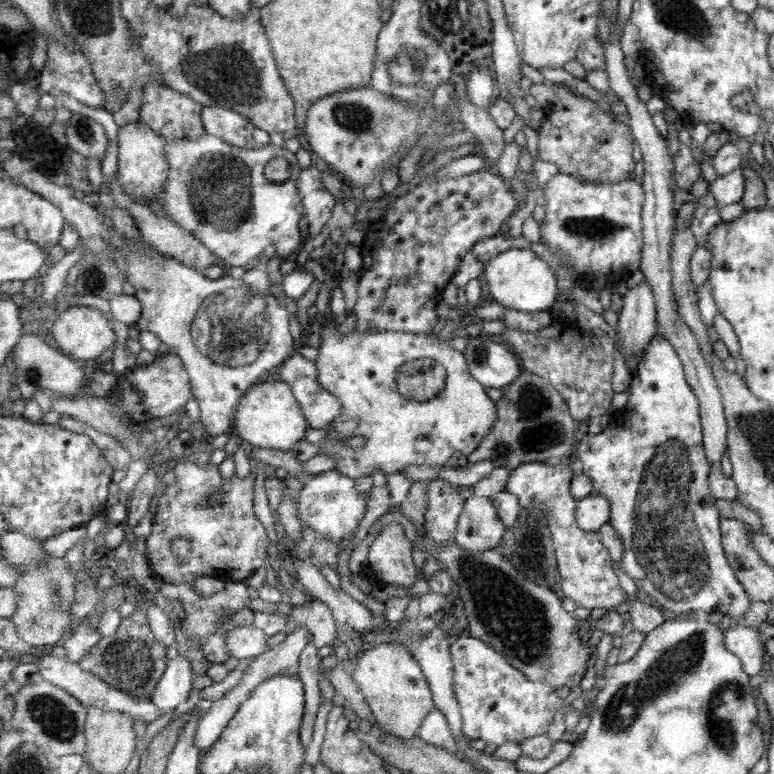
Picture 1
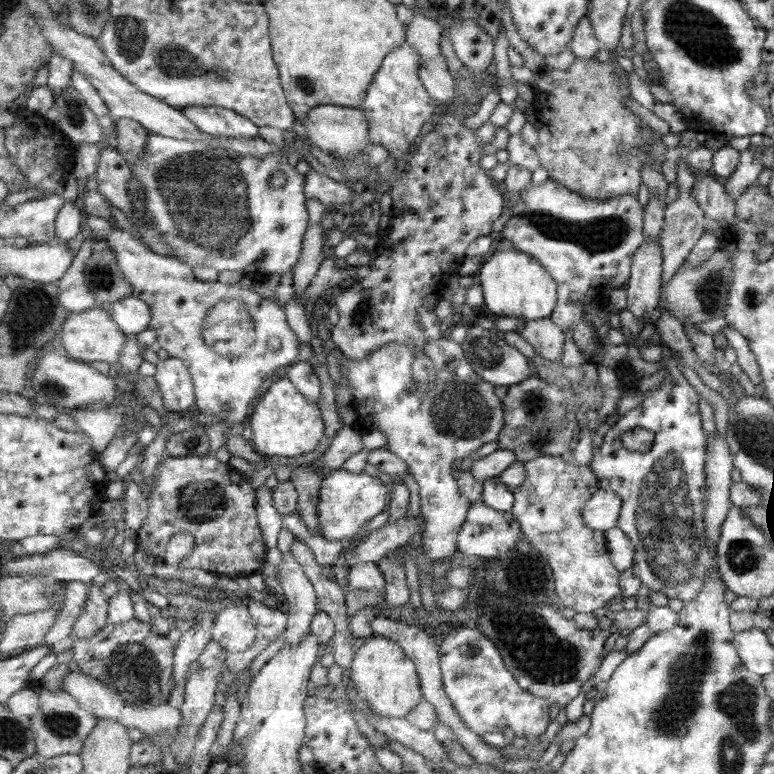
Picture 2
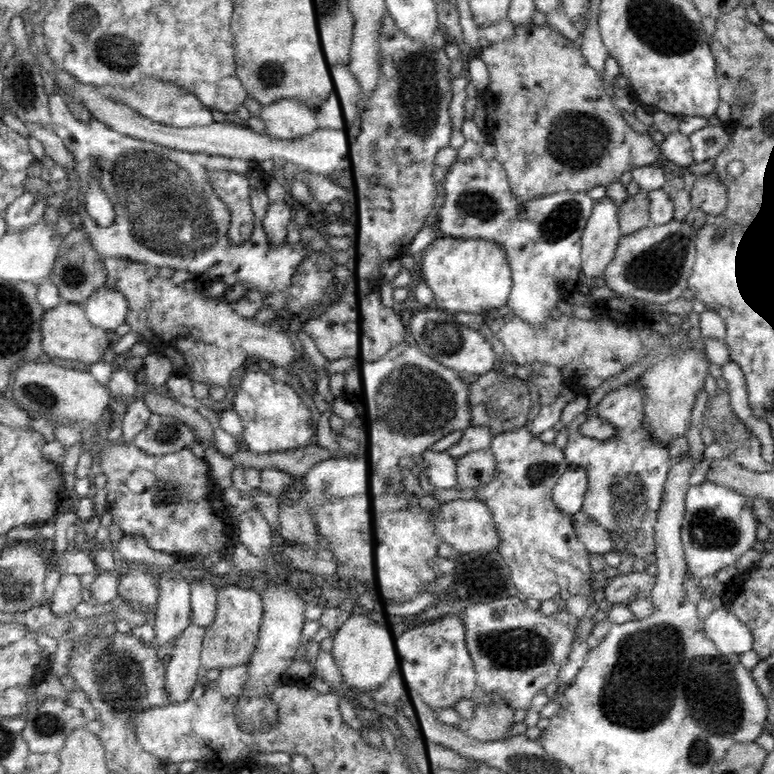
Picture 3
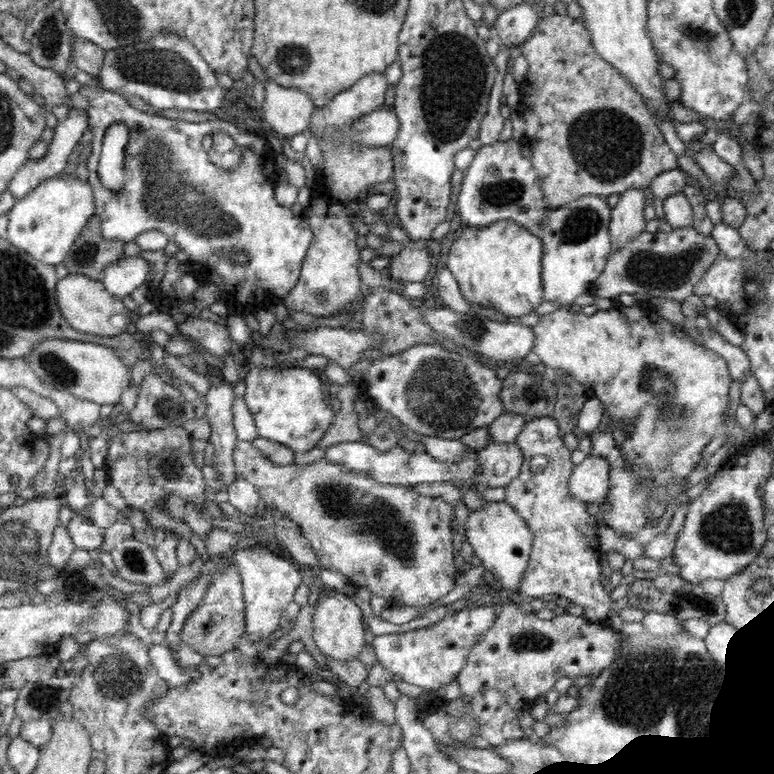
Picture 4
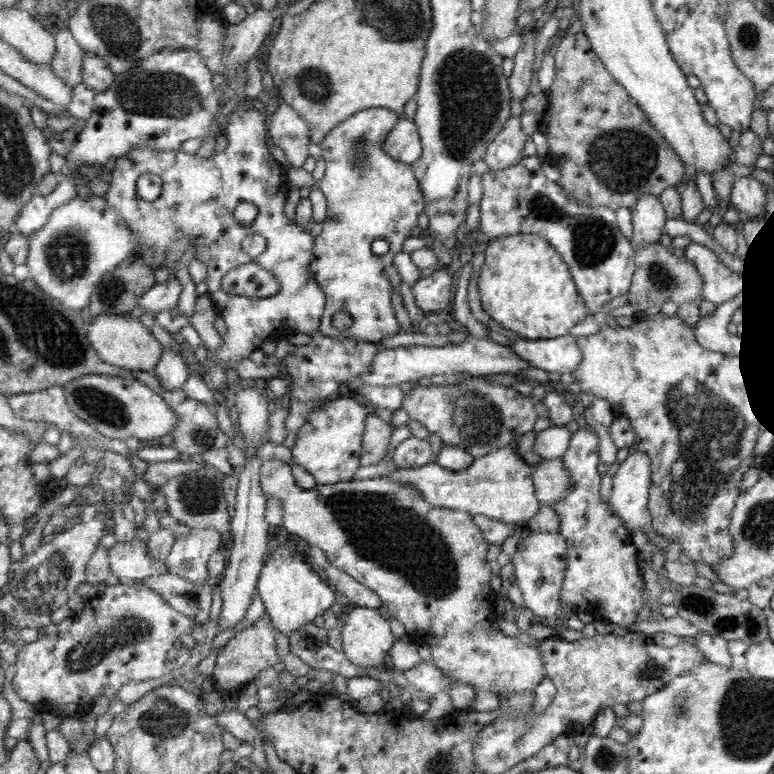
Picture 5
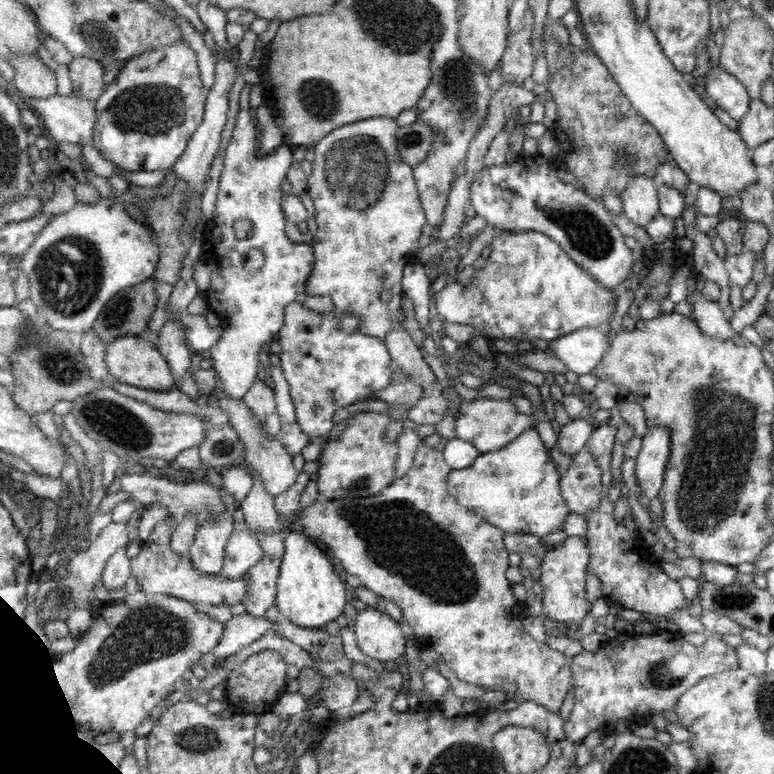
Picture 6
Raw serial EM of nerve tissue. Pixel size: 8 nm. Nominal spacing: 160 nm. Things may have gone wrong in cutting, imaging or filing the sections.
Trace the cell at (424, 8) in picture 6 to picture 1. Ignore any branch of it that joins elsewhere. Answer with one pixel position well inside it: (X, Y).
(324, 30)

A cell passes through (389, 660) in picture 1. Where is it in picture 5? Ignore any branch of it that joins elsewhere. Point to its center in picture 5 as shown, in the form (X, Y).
(367, 639)

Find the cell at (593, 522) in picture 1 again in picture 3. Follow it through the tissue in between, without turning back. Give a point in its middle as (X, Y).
(568, 493)

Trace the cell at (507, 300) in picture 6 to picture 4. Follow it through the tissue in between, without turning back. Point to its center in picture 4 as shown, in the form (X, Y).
(500, 267)

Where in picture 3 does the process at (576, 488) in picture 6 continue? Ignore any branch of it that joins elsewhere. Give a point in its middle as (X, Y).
(477, 468)

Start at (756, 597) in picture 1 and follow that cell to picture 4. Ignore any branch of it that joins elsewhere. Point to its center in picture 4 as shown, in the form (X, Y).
(723, 528)

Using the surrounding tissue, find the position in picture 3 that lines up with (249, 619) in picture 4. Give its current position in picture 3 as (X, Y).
(263, 636)

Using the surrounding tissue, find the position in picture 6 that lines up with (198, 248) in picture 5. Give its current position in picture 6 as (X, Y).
(201, 261)

